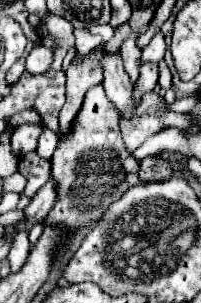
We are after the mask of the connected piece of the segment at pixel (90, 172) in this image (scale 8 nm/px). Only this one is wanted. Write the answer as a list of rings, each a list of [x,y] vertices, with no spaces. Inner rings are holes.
[[[103,84],[93,86],[83,100],[77,120],[73,120],[73,132],[59,136],[57,150],[51,158],[51,180],[57,184],[57,204],[47,214],[43,226],[49,228],[93,228],[105,214],[105,208],[133,188],[137,178],[139,162],[125,152],[119,114],[111,100],[105,96]]]

